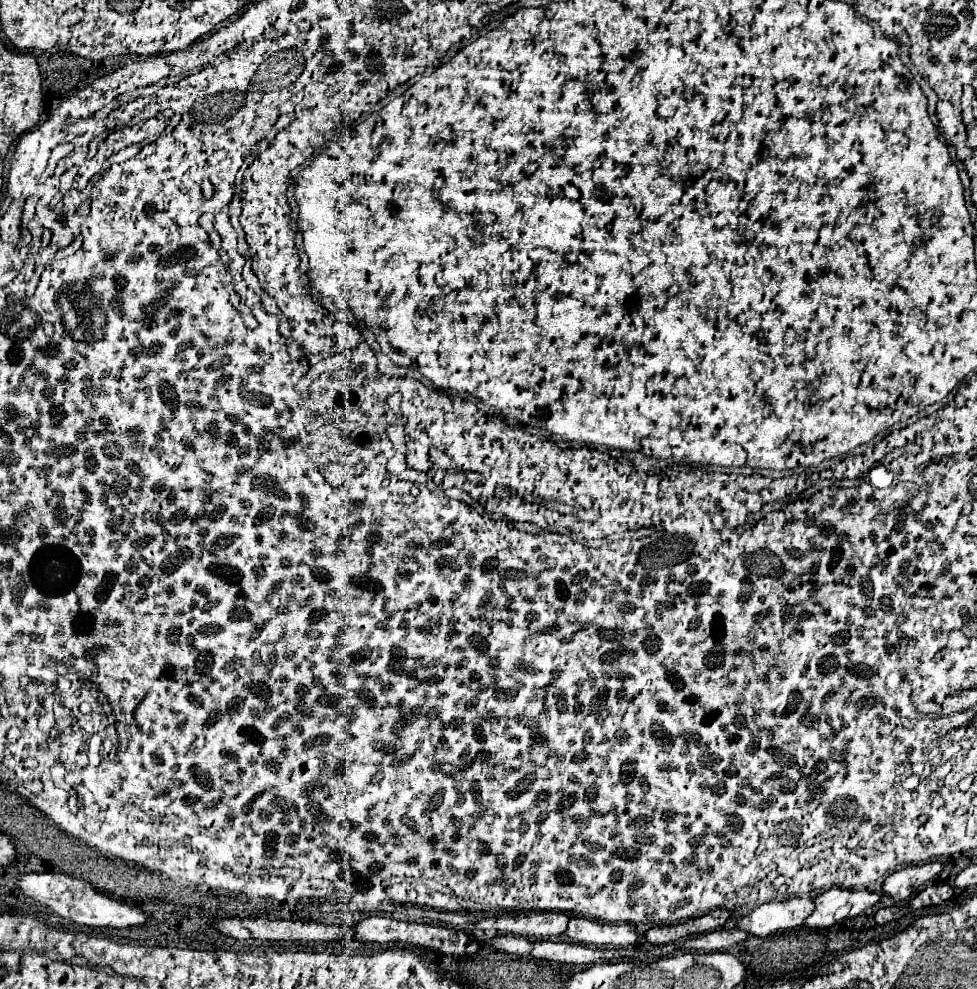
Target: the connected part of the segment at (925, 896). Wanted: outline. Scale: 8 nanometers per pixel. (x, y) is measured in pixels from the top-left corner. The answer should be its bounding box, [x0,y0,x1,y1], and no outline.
[908,884,954,911]

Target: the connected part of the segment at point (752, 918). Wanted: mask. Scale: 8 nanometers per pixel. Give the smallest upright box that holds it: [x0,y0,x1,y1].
[738,896,814,936]

